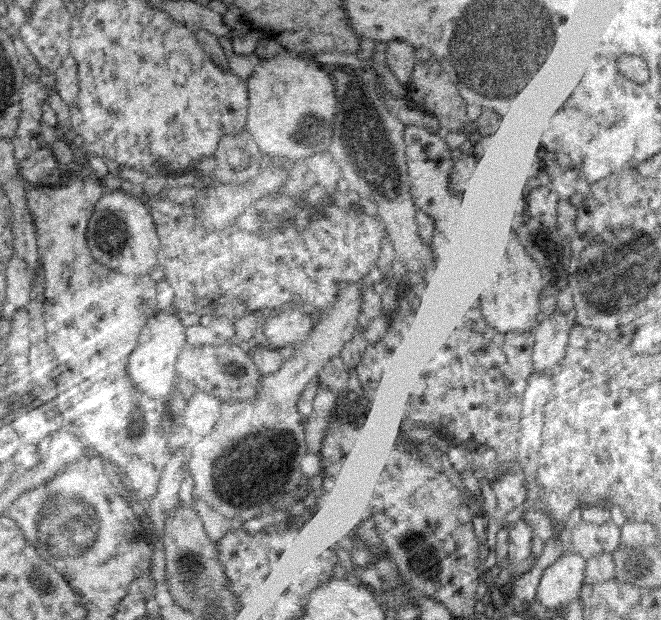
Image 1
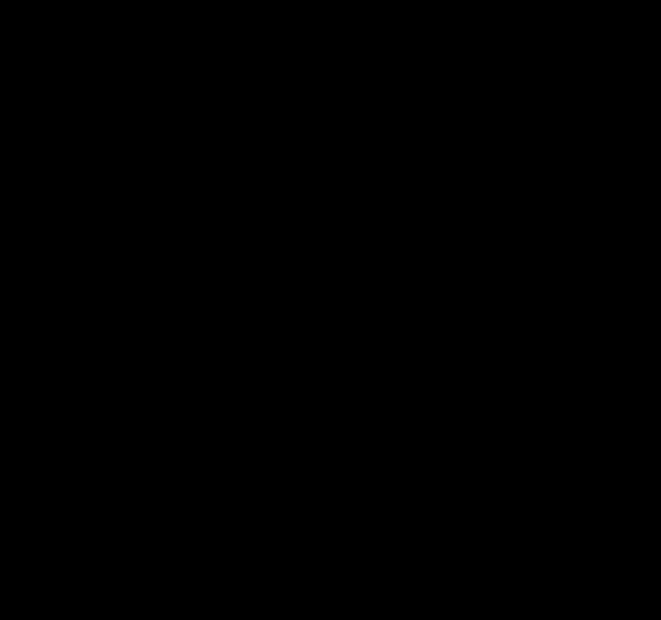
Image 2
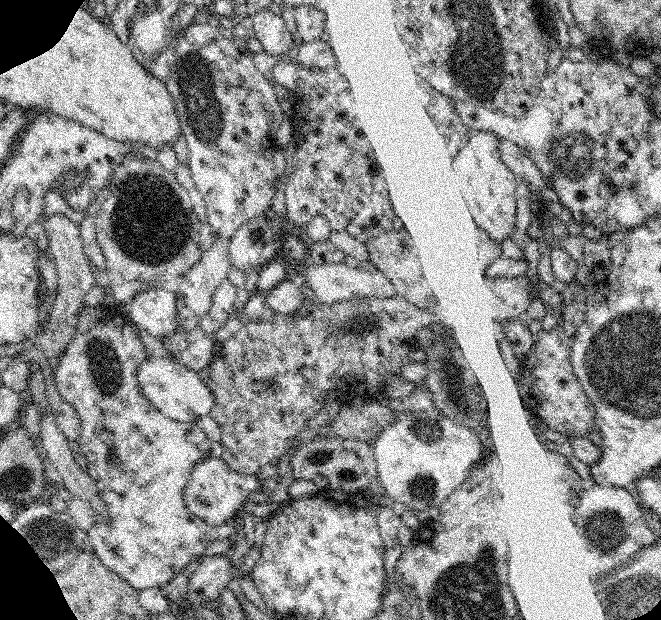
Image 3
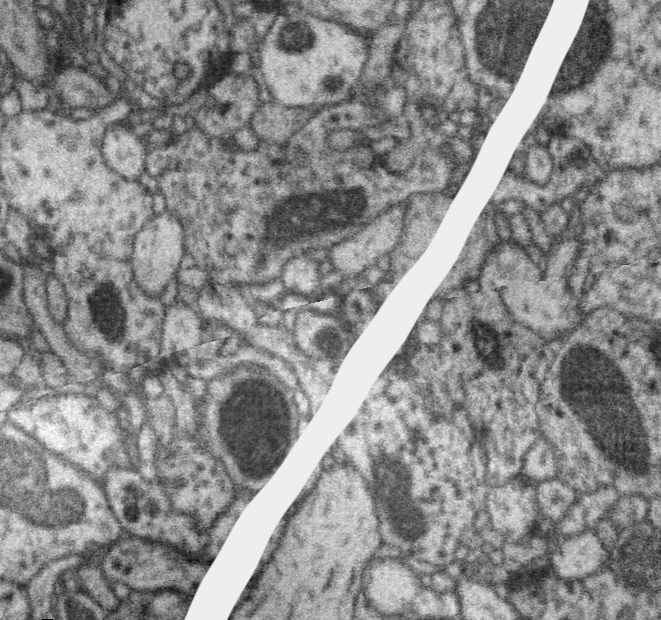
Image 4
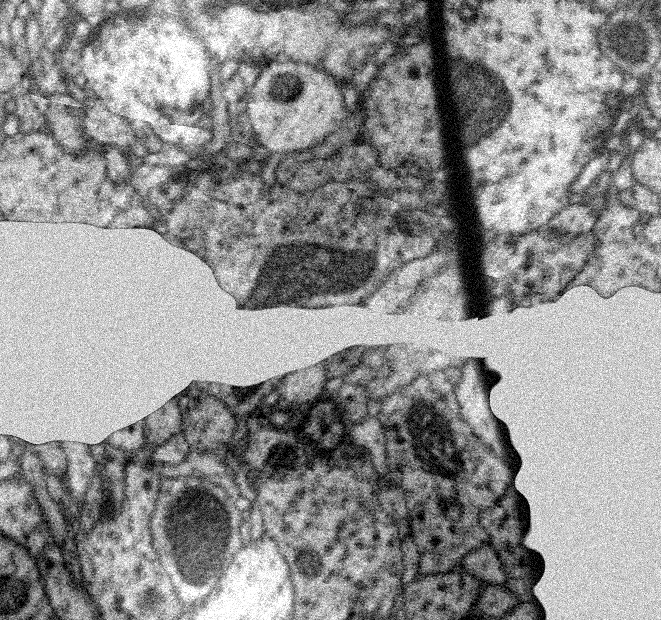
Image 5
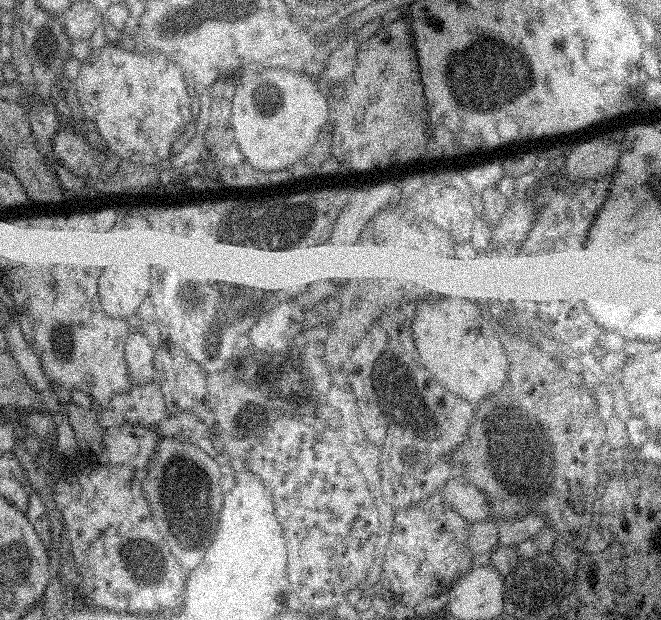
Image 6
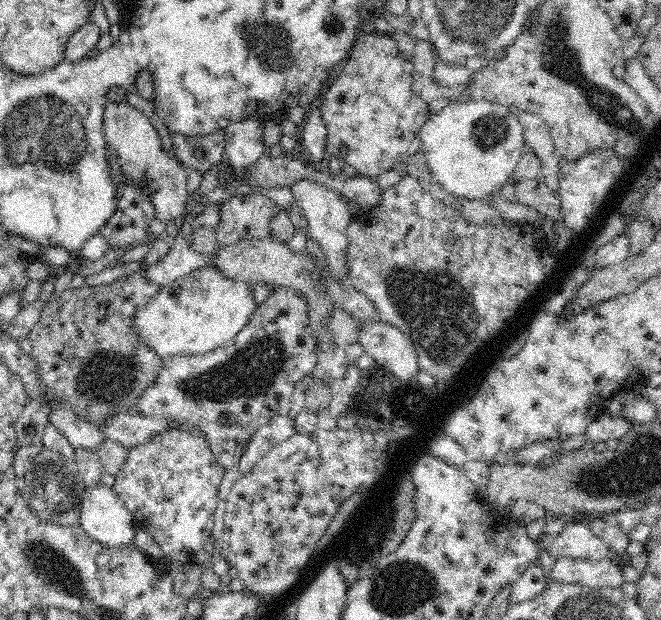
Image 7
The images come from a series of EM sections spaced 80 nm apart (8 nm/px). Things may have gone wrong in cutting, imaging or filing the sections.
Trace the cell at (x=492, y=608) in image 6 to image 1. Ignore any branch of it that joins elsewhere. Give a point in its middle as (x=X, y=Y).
(x=562, y=582)

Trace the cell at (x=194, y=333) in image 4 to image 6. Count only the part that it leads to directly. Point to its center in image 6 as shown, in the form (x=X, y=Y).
(x=140, y=357)

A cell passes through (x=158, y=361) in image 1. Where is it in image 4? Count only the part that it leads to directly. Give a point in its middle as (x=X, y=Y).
(x=157, y=250)

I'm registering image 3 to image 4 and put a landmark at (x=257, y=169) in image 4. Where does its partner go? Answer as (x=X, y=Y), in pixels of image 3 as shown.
(x=322, y=398)

